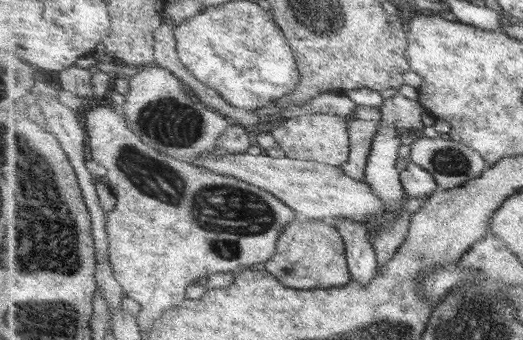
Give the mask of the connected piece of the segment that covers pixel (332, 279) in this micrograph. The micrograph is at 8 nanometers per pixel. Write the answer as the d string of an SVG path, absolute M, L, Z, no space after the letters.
M300 216L291 222L278 239L278 250L266 263L267 269L277 276L285 287L298 290L343 287L354 278L348 259L346 240L333 222L309 220Z

